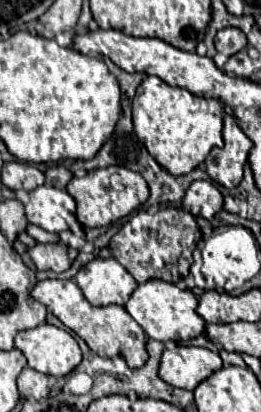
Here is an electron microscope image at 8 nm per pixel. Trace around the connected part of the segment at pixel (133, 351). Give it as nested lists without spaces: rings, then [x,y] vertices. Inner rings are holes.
[[[43,280],[33,288],[31,296],[41,304],[45,304],[47,310],[51,310],[69,330],[81,336],[87,342],[87,346],[99,356],[105,358],[123,356],[129,368],[141,368],[141,364],[145,364],[145,360],[149,358],[145,348],[147,336],[145,332],[141,332],[141,326],[131,318],[131,314],[123,306],[117,304],[105,308],[91,306],[83,296],[81,288],[73,280]]]

